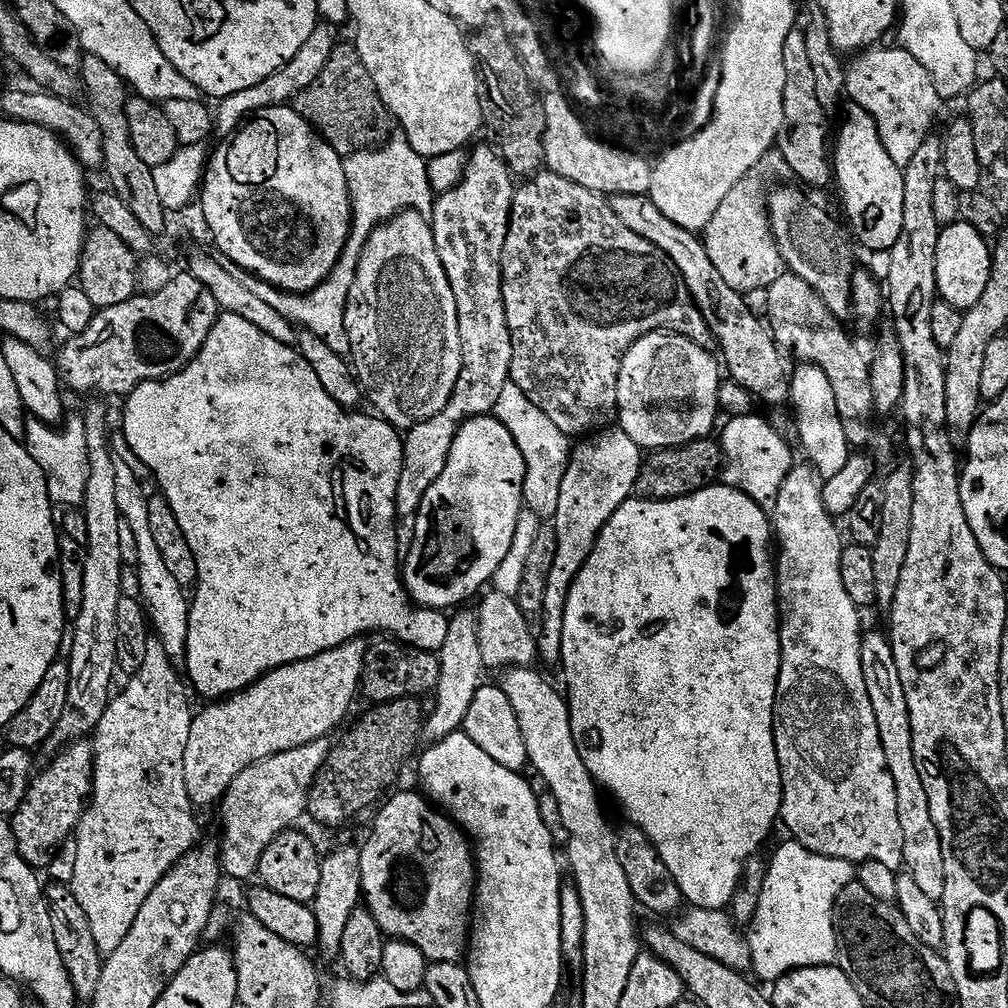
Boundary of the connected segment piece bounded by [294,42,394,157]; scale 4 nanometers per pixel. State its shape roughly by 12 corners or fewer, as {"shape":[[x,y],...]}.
{"shape":[[352,42],[296,113],[343,157],[383,145],[388,107]]}

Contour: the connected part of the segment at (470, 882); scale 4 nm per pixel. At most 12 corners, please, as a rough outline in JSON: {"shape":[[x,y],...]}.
{"shape":[[417,792],[386,800],[360,848],[385,937],[465,959],[467,835]]}

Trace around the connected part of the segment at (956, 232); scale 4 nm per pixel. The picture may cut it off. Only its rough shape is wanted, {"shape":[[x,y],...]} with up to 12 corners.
{"shape":[[963,222],[941,227],[936,290],[963,314],[982,298],[992,248]]}

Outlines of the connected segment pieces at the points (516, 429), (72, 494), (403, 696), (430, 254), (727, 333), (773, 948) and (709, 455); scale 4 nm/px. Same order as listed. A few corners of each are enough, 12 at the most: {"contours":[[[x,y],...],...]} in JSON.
{"contours":[[[517,384],[494,409],[526,462],[524,507],[553,519],[570,440]],[[83,419],[29,423],[26,447],[53,505],[79,505],[88,481]],[[368,644],[359,691],[373,705],[435,693],[440,657]],[[429,217],[370,234],[344,325],[366,400],[397,430],[462,370]],[[647,194],[614,214],[674,262],[727,375],[753,401],[787,405],[771,327],[726,286],[703,239]],[[787,842],[772,856],[751,971],[836,964],[832,907],[854,866]],[[716,438],[643,457],[635,495],[673,500],[707,488],[725,461]]]}

